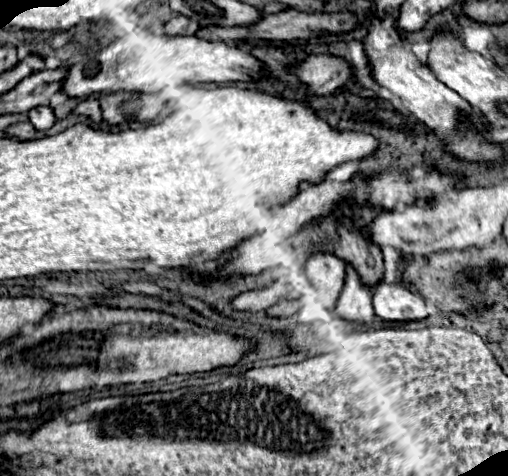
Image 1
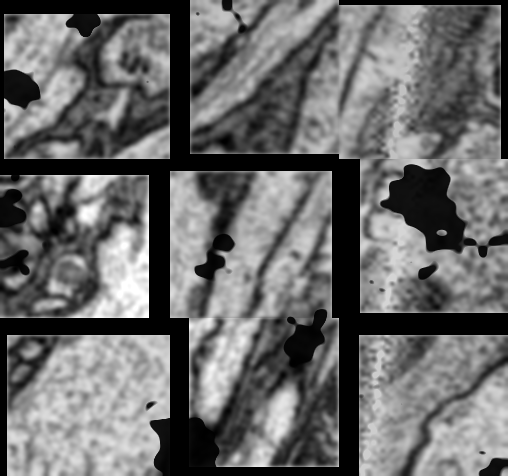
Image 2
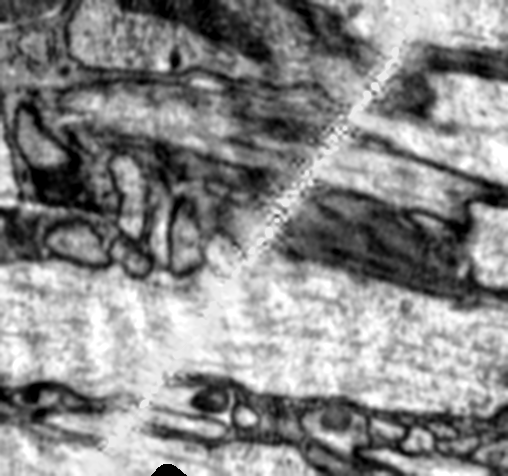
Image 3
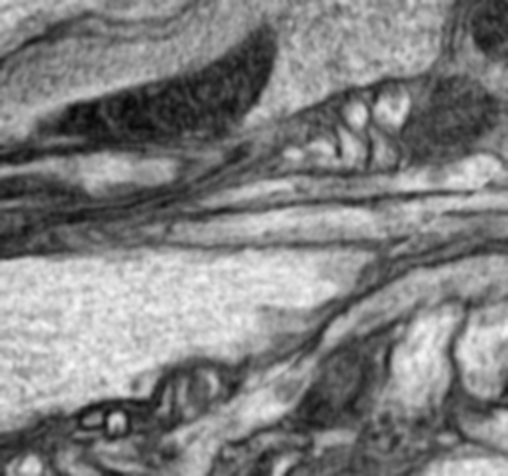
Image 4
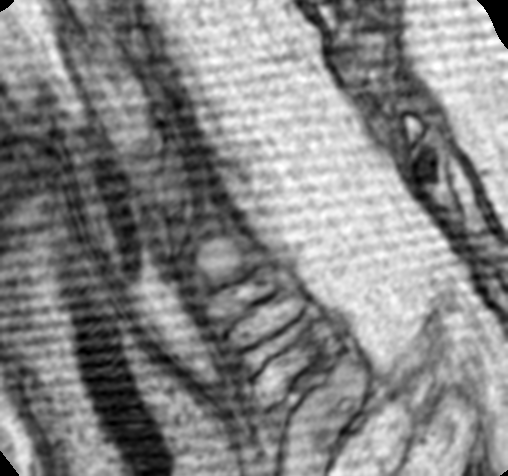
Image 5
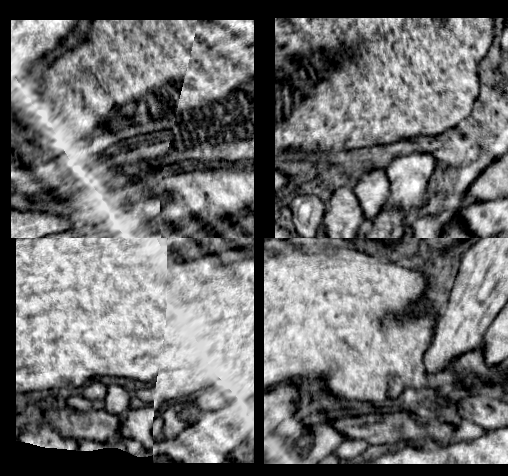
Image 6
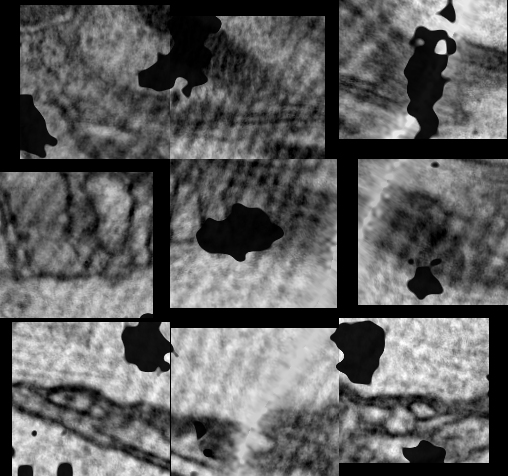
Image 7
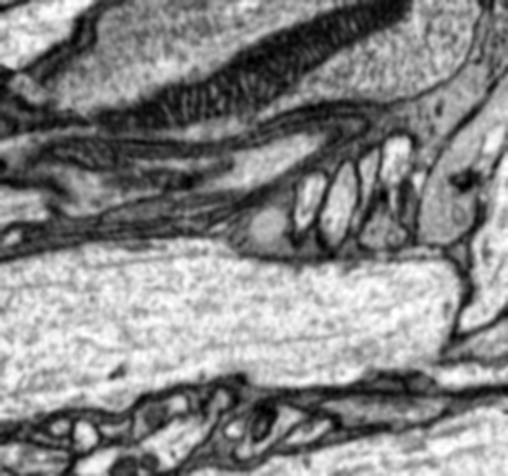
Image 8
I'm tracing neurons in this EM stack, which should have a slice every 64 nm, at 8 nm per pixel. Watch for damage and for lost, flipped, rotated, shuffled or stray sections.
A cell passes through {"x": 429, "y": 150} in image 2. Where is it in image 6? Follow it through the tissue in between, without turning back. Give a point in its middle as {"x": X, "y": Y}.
{"x": 408, "y": 175}

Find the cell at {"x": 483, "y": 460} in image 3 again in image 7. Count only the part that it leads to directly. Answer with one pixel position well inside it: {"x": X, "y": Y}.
{"x": 478, "y": 431}

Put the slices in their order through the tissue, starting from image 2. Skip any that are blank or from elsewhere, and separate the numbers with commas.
2, 4, 1, 6, 8, 5, 7, 3

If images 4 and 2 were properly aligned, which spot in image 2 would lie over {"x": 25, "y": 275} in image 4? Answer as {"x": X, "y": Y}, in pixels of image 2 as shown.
{"x": 136, "y": 470}

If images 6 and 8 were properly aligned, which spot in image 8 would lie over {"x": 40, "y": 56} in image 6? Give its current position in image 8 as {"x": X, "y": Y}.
{"x": 25, "y": 55}

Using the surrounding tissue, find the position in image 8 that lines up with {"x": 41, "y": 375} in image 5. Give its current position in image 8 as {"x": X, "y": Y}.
{"x": 243, "y": 3}

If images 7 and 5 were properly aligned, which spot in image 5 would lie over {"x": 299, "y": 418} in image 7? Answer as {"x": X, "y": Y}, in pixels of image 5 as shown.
{"x": 373, "y": 106}

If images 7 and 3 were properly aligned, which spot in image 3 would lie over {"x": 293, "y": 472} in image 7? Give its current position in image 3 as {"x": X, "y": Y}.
{"x": 276, "y": 448}

